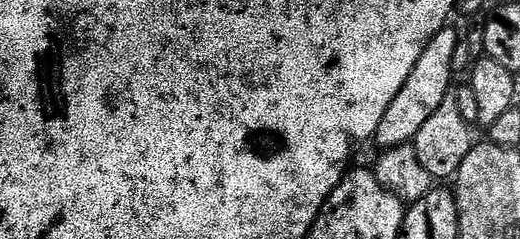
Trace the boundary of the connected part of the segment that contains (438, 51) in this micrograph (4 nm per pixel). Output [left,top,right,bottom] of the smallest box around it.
[374,25,458,150]

